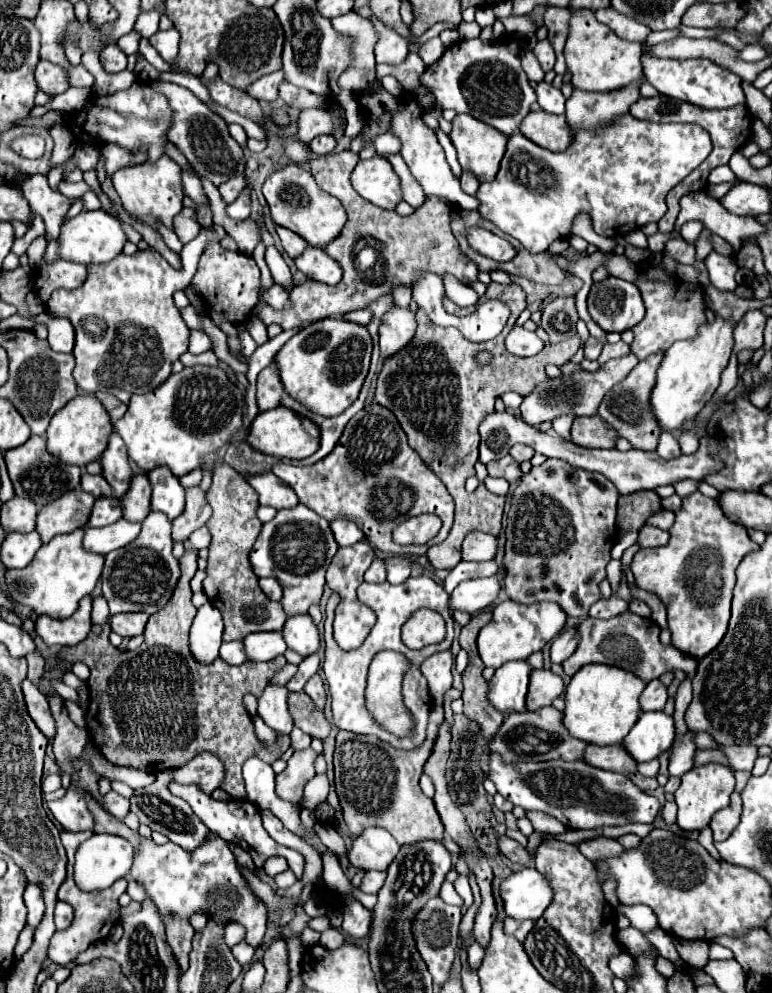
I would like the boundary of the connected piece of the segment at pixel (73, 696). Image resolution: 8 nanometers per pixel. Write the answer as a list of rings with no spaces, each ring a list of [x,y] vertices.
[[[55,679],[55,681],[51,681],[51,683],[53,683],[53,689],[55,689],[63,699],[71,699],[71,701],[79,703],[79,697],[77,697],[77,691],[75,691],[75,689],[63,685],[59,679]]]

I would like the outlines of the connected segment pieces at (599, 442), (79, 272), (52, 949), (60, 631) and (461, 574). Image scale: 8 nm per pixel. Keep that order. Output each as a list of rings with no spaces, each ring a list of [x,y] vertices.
[[[599,415],[595,417],[575,417],[571,429],[571,441],[581,447],[597,447],[597,449],[613,449],[619,439],[617,431],[607,425]]]
[[[41,259],[41,269],[39,269],[39,283],[37,283],[37,295],[41,301],[49,301],[51,293],[55,289],[75,289],[87,279],[87,265],[83,263],[73,263],[65,259],[55,259],[55,261],[45,261]]]
[[[63,831],[61,833],[61,841],[63,841],[63,847],[67,849],[67,877],[65,881],[61,883],[59,887],[59,893],[57,897],[61,901],[67,901],[73,911],[75,911],[75,919],[73,923],[69,925],[69,929],[63,929],[63,931],[57,931],[53,937],[51,937],[51,945],[49,945],[49,959],[57,965],[69,965],[81,951],[85,951],[89,945],[105,939],[109,935],[109,929],[111,929],[111,917],[115,921],[117,917],[117,909],[119,909],[119,903],[117,899],[125,893],[127,889],[127,881],[125,879],[119,879],[115,881],[109,889],[103,889],[103,891],[81,891],[75,881],[73,881],[73,853],[75,849],[79,847],[79,843],[83,839],[89,839],[93,833],[91,831],[81,831],[81,833],[71,833],[71,831]]]
[[[83,597],[77,611],[67,619],[39,615],[35,631],[47,645],[75,645],[85,641],[91,631],[91,597]]]
[[[491,559],[491,561],[485,561],[485,563],[465,563],[461,561],[455,569],[451,569],[449,577],[445,579],[445,591],[447,593],[453,593],[453,589],[461,583],[461,581],[467,581],[467,579],[477,579],[477,577],[489,577],[493,575],[495,571],[499,569],[497,561]]]

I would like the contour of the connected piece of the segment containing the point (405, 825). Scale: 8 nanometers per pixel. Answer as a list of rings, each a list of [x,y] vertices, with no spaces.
[[[433,705],[427,723],[427,739],[421,747],[401,751],[373,735],[357,735],[339,731],[337,747],[333,755],[335,765],[335,787],[343,807],[343,819],[353,835],[361,835],[367,827],[383,827],[397,837],[401,845],[419,841],[443,841],[443,823],[433,805],[433,799],[425,797],[419,787],[423,765],[431,755],[437,729],[443,721],[443,707]]]

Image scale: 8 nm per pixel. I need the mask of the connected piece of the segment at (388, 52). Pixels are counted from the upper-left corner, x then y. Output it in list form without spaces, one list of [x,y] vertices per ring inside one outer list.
[[[369,17],[373,27],[377,29],[377,43],[375,43],[375,61],[377,63],[401,63],[407,57],[407,43],[401,41],[399,35],[389,35],[391,31],[375,17]]]

